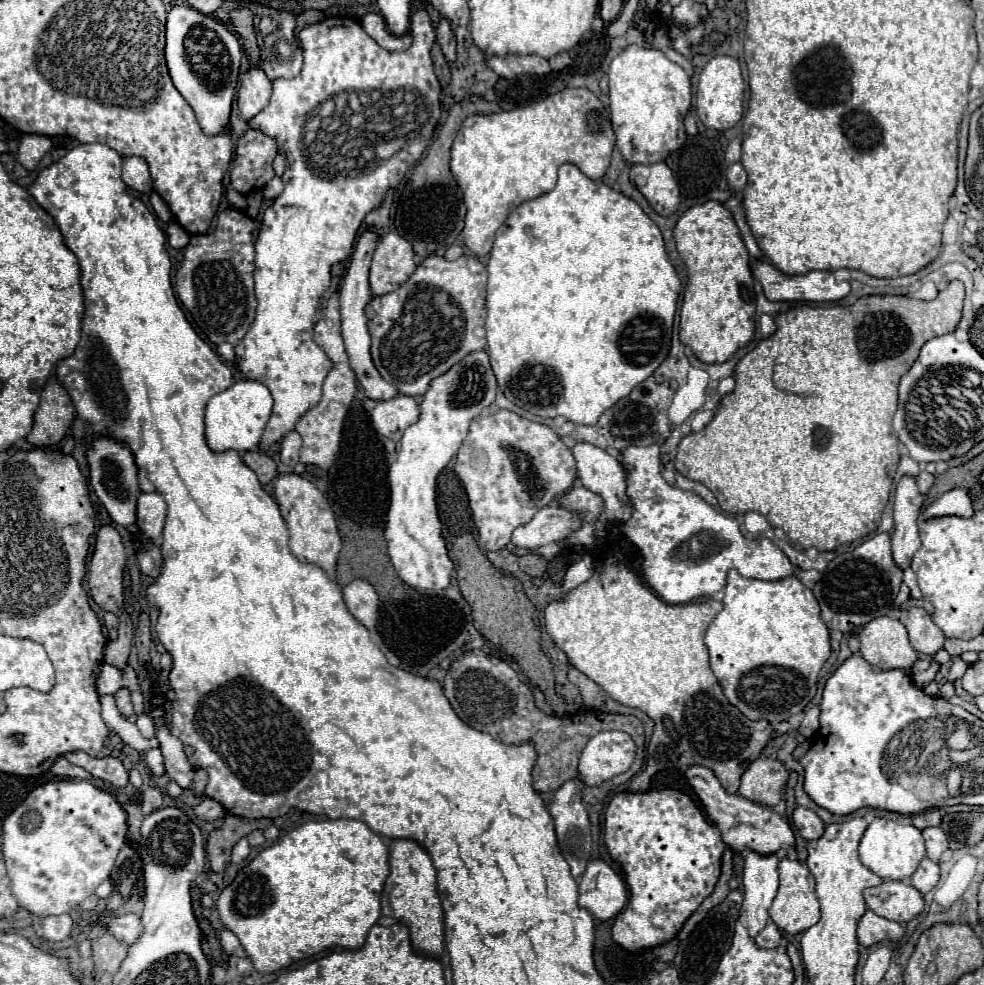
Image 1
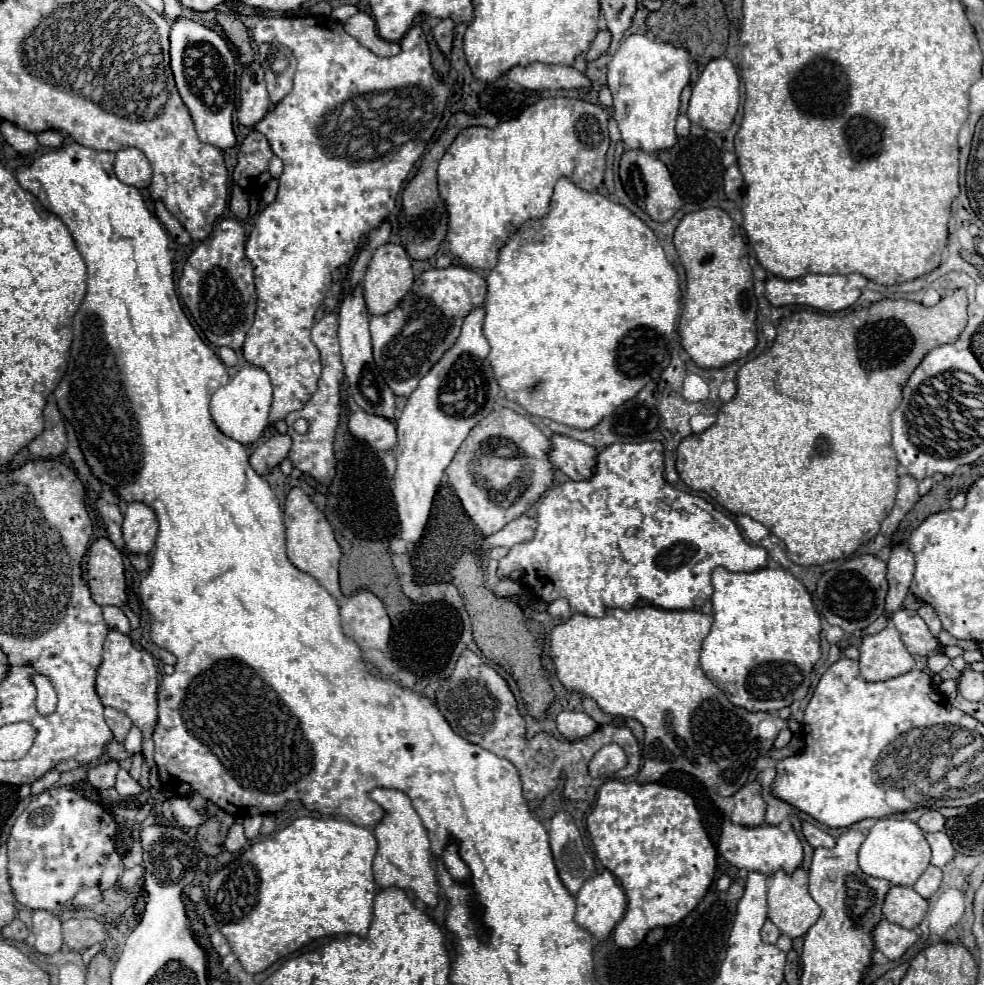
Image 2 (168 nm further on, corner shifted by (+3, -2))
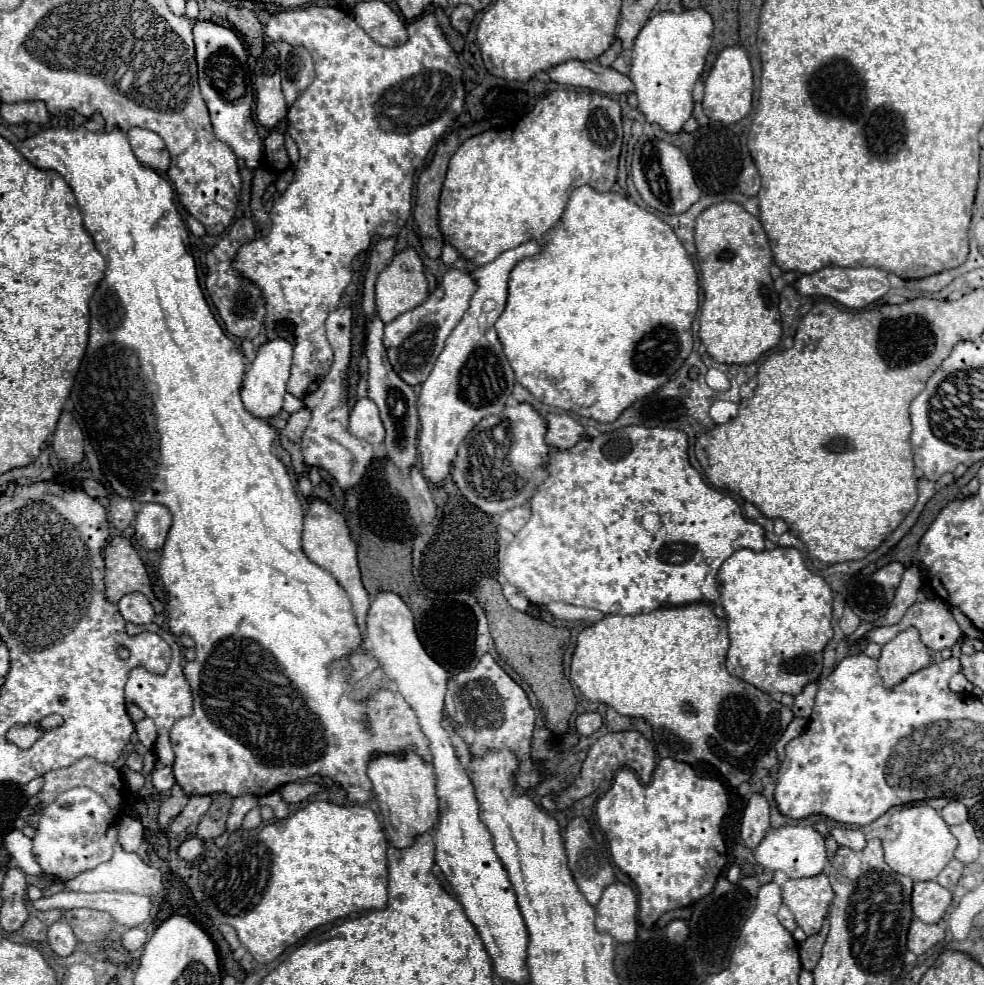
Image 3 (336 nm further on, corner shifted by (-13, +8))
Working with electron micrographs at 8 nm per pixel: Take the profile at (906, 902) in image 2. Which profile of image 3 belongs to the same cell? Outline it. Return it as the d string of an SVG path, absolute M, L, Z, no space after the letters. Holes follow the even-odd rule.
M916 882L912 892L914 916L928 924L938 924L952 904L952 892L942 888L938 882Z

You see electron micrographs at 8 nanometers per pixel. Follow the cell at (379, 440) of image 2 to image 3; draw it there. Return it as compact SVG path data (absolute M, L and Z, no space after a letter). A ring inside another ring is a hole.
M360 398L354 404L348 420L348 430L352 436L370 444L378 444L384 440L384 424L380 422L378 408L370 398Z

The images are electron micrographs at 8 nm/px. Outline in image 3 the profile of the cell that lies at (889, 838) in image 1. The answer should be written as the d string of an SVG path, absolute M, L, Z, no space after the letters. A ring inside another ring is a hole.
M904 806L896 810L886 828L886 838L882 840L884 858L894 872L910 876L916 882L936 882L936 876L944 870L944 866L954 858L954 850L958 848L956 838L950 834L950 826L944 822L940 812L930 806Z

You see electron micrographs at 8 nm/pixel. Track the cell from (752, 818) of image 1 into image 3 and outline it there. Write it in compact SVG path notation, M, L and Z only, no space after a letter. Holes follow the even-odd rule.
M791 824L770 830L760 846L754 850L754 856L758 864L764 868L776 872L782 870L788 878L808 878L808 876L818 876L826 868L826 846L824 838L812 828L812 826L802 826L802 824Z

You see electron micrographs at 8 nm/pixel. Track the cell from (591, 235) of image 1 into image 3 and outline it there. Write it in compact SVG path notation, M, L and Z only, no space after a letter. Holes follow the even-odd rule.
M580 186L572 192L562 220L556 224L554 230L546 232L540 238L540 244L544 246L542 254L524 258L510 274L508 304L496 322L496 332L502 342L504 354L514 370L516 382L520 382L536 400L544 403L545 407L553 406L560 412L567 412L570 415L594 418L600 423L612 423L638 398L654 394L662 384L666 384L692 352L692 322L698 312L698 276L690 254L676 238L674 230L658 216L636 206L634 202L630 202L620 194L614 192L600 194L590 186Z

